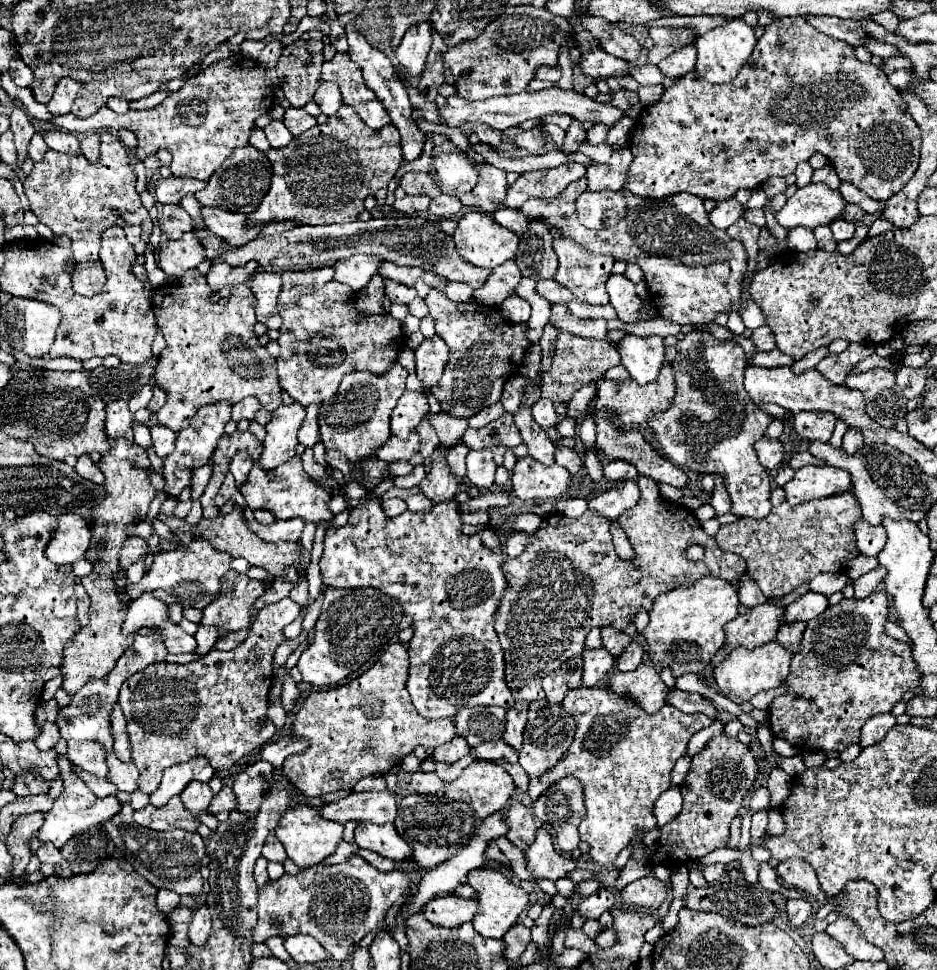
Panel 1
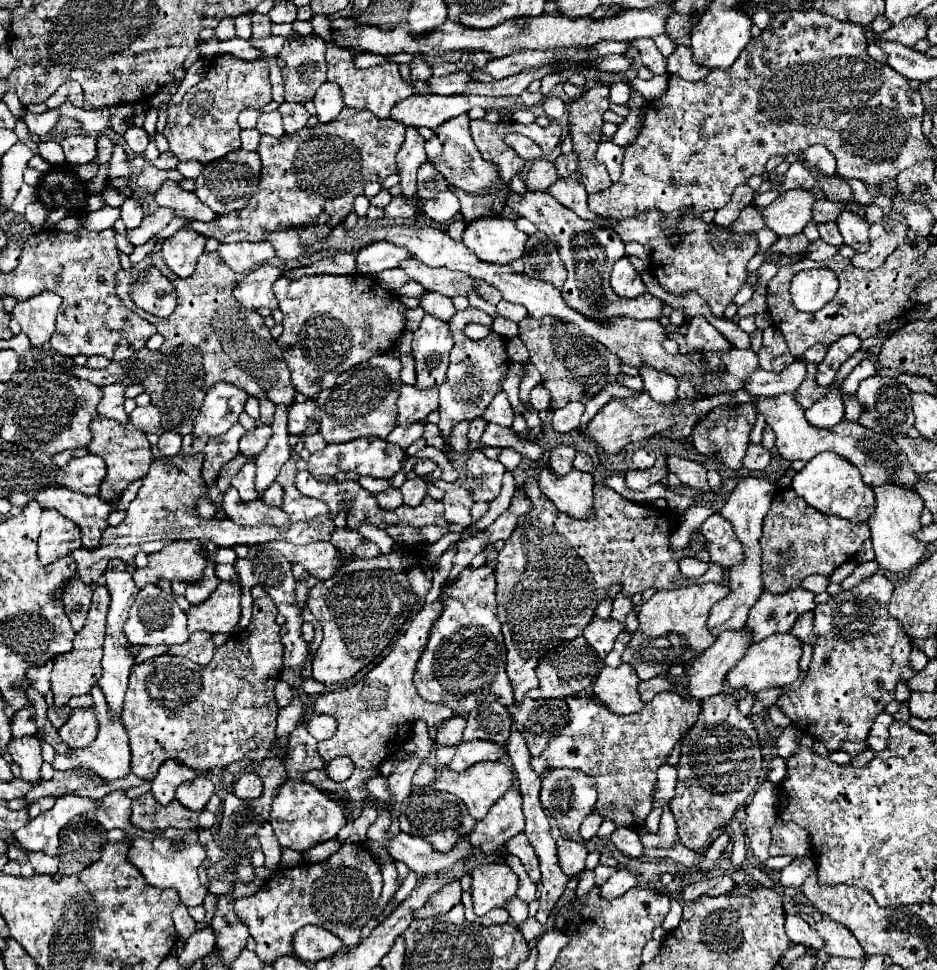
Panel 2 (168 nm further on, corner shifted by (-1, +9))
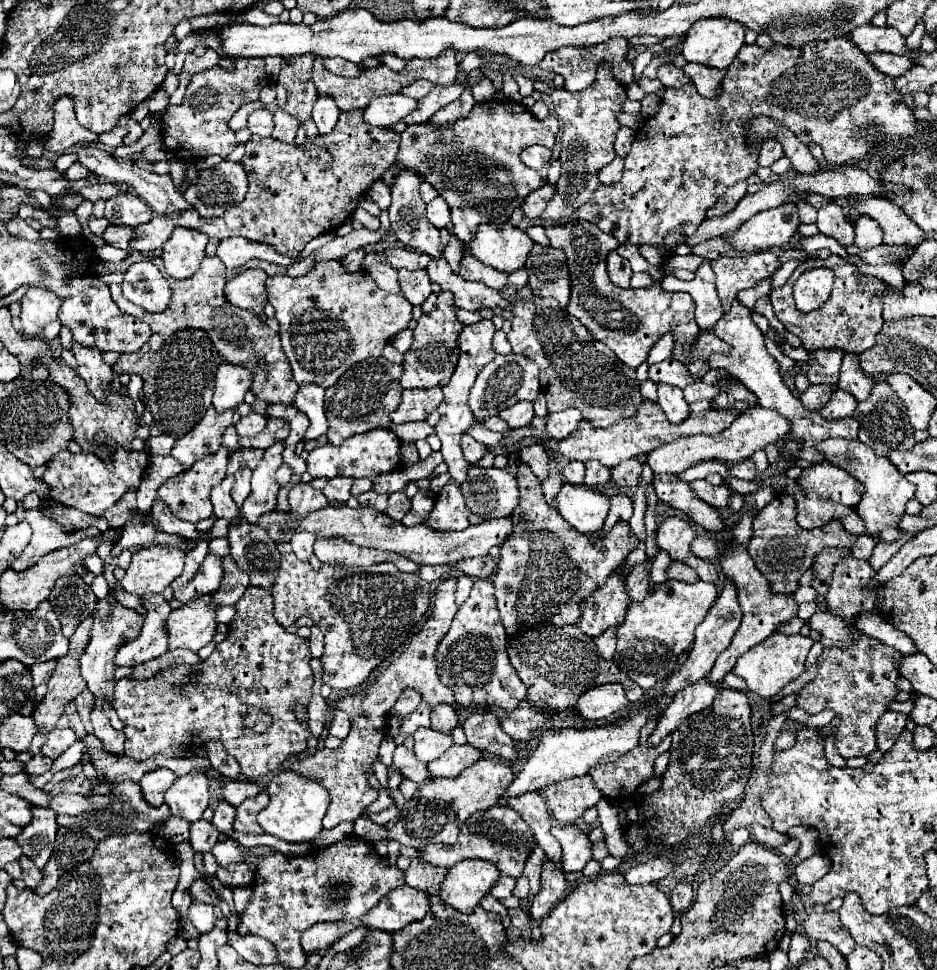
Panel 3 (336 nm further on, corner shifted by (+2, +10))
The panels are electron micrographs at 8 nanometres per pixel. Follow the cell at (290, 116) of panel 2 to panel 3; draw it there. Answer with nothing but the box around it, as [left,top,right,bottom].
[273,109,299,143]

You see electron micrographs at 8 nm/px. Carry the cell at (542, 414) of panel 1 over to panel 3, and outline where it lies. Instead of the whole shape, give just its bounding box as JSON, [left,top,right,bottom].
[469,355,541,421]

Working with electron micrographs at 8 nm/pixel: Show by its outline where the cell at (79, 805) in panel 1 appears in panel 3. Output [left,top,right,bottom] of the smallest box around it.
[17,807,57,867]

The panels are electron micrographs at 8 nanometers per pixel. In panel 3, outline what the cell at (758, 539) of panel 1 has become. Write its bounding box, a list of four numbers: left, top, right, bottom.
[749,493,857,593]

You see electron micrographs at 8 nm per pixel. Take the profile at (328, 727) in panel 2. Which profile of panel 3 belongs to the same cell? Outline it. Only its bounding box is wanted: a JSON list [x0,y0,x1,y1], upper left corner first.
[327,711,349,739]

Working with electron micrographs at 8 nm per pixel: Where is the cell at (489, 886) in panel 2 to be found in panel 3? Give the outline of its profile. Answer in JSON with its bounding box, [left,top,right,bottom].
[441,861,499,913]

